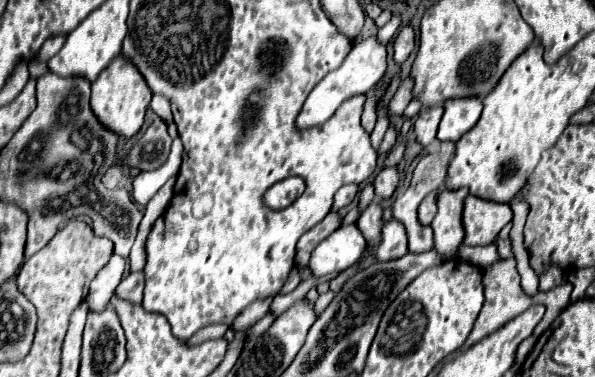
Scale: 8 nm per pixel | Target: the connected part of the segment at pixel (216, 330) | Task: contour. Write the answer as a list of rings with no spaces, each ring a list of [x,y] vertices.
[[[212,324],[212,326],[202,328],[200,332],[196,332],[196,336],[192,336],[192,338],[188,340],[188,344],[190,344],[190,346],[196,346],[196,344],[206,342],[206,340],[216,340],[216,338],[222,338],[226,330],[228,330],[228,326],[224,326],[224,324]]]

